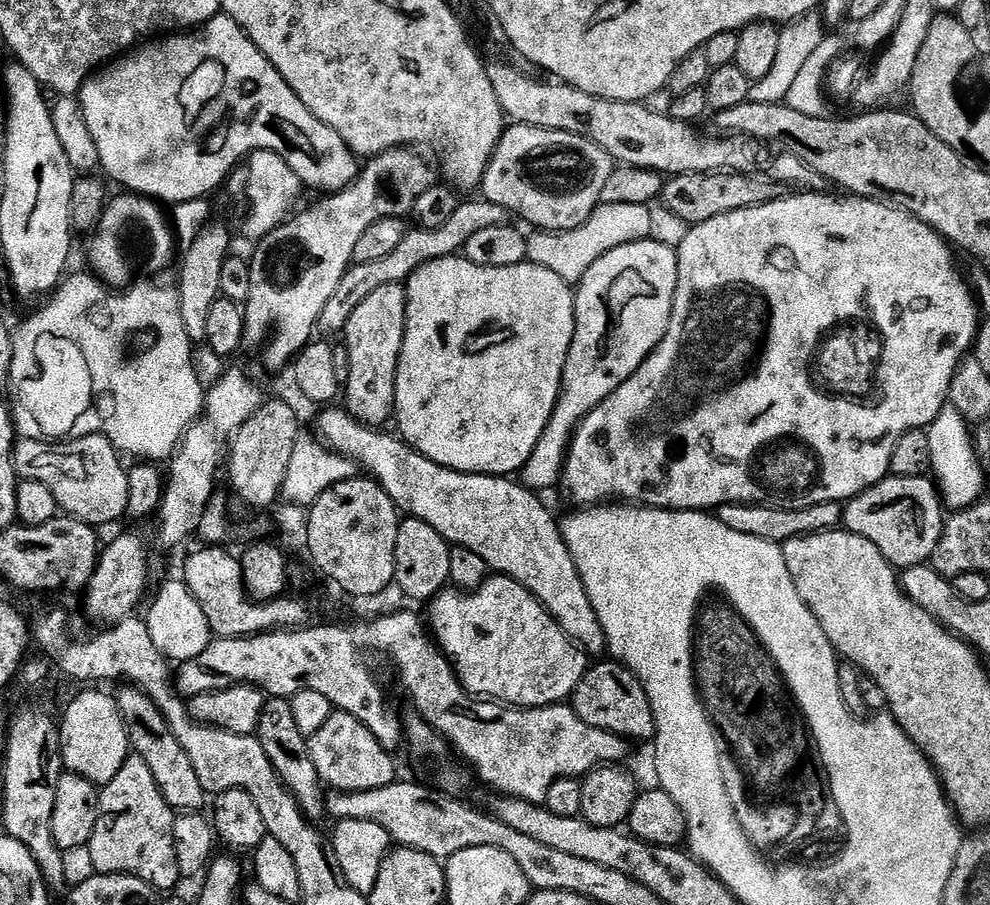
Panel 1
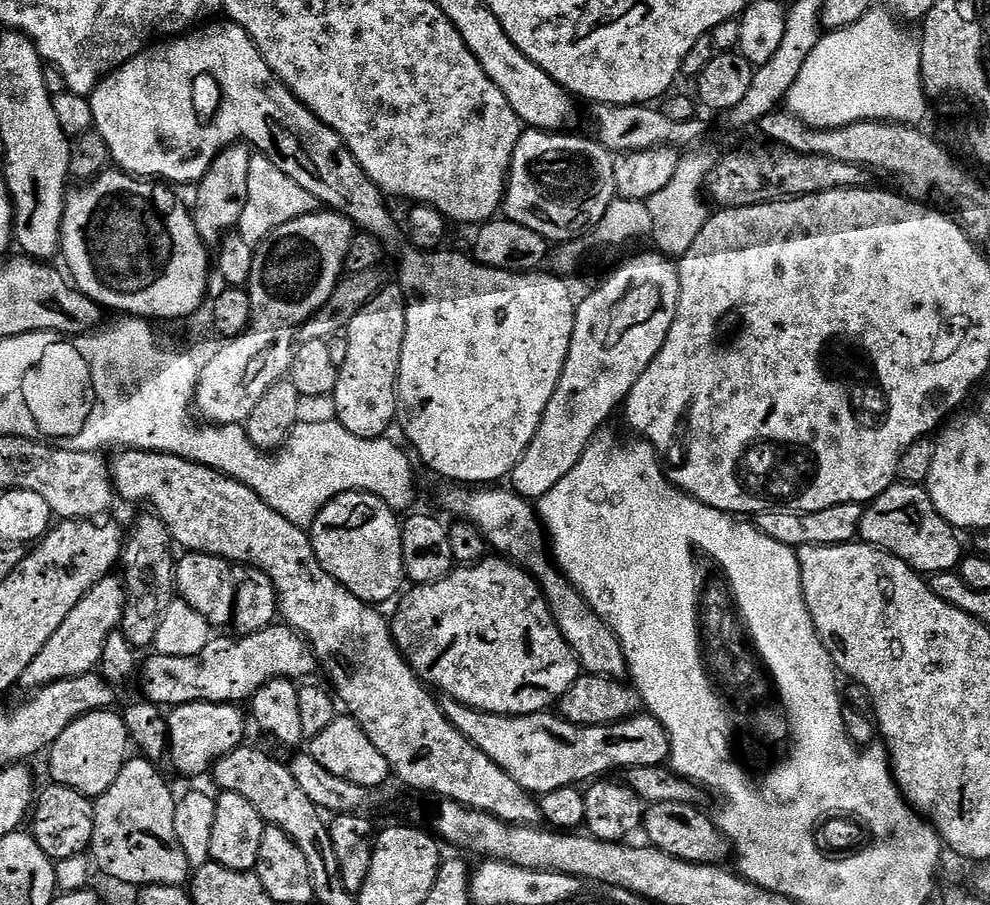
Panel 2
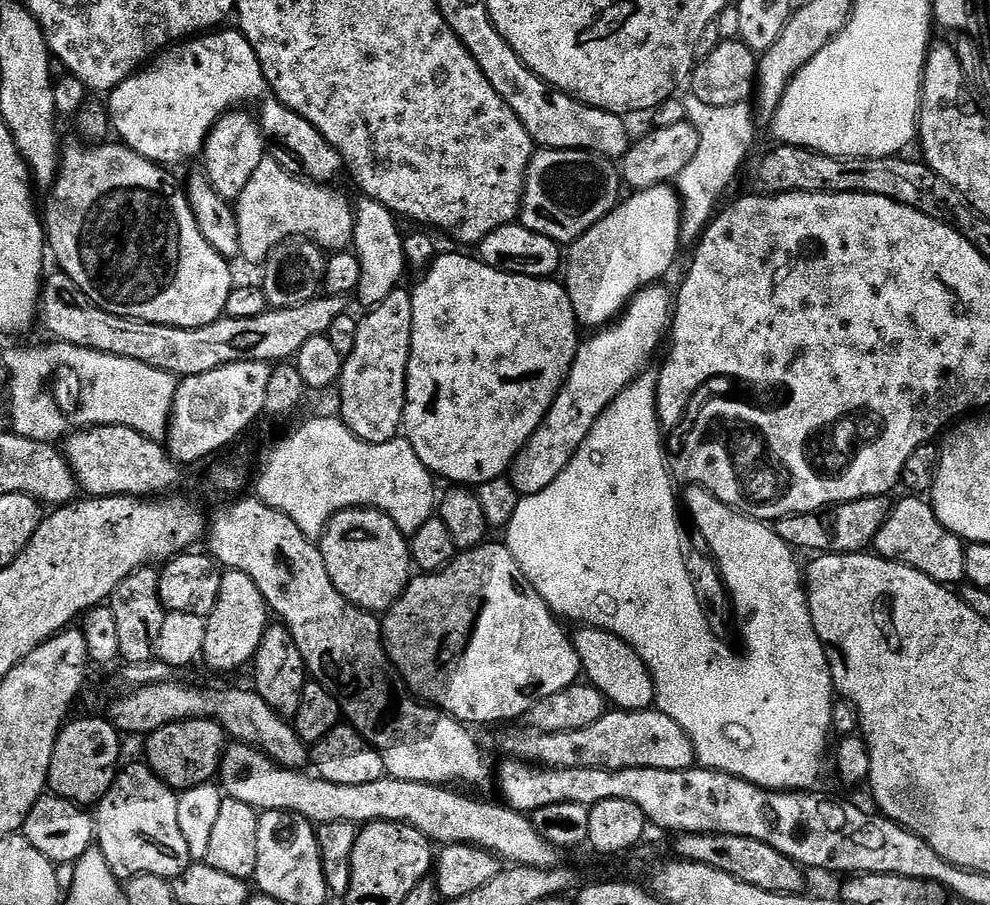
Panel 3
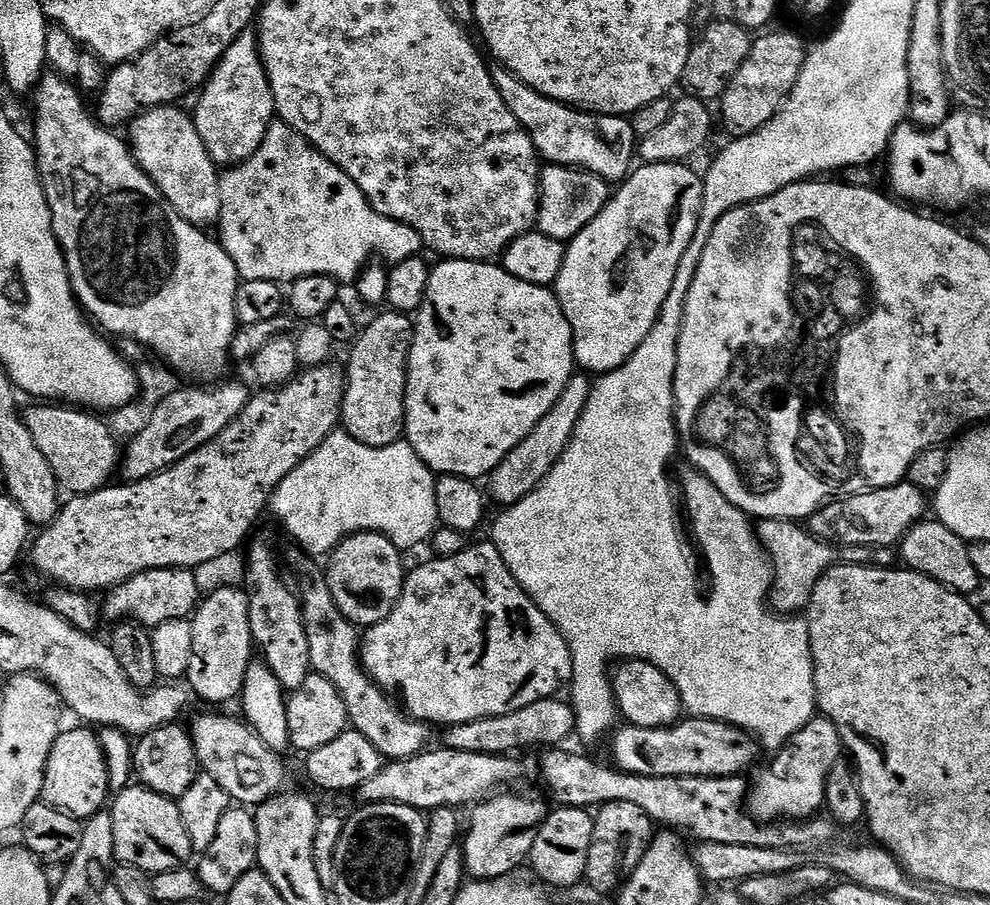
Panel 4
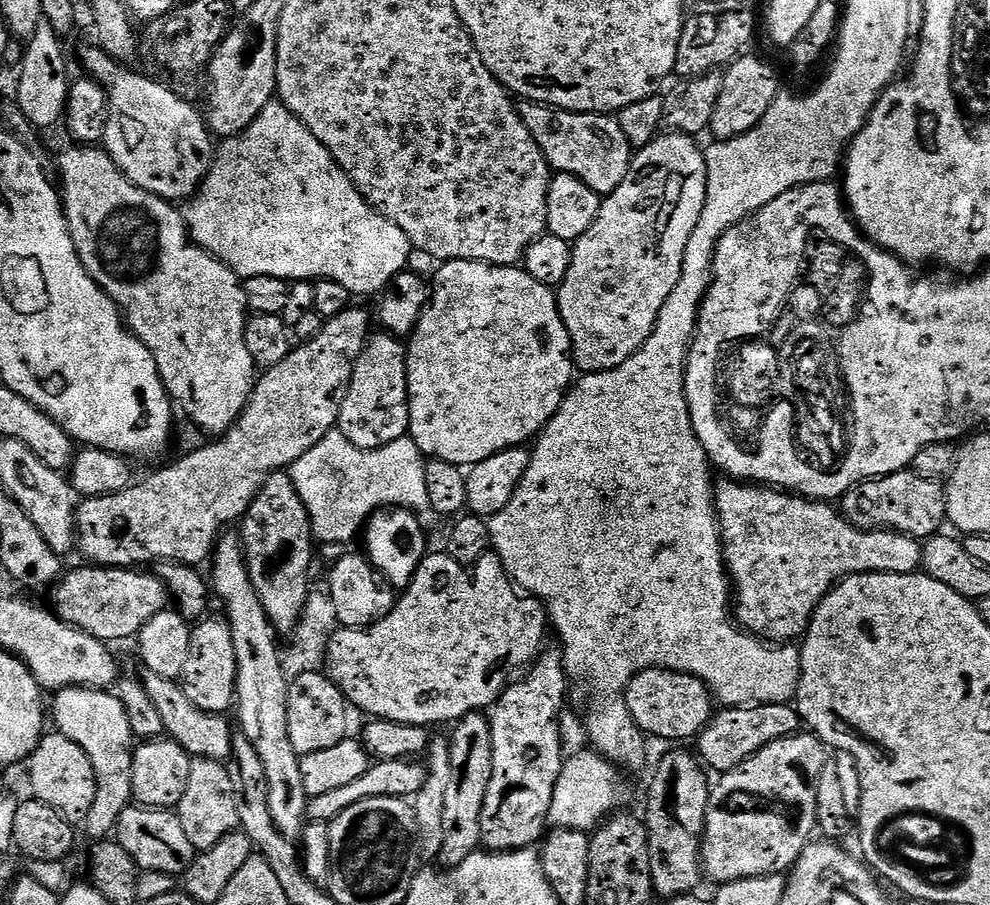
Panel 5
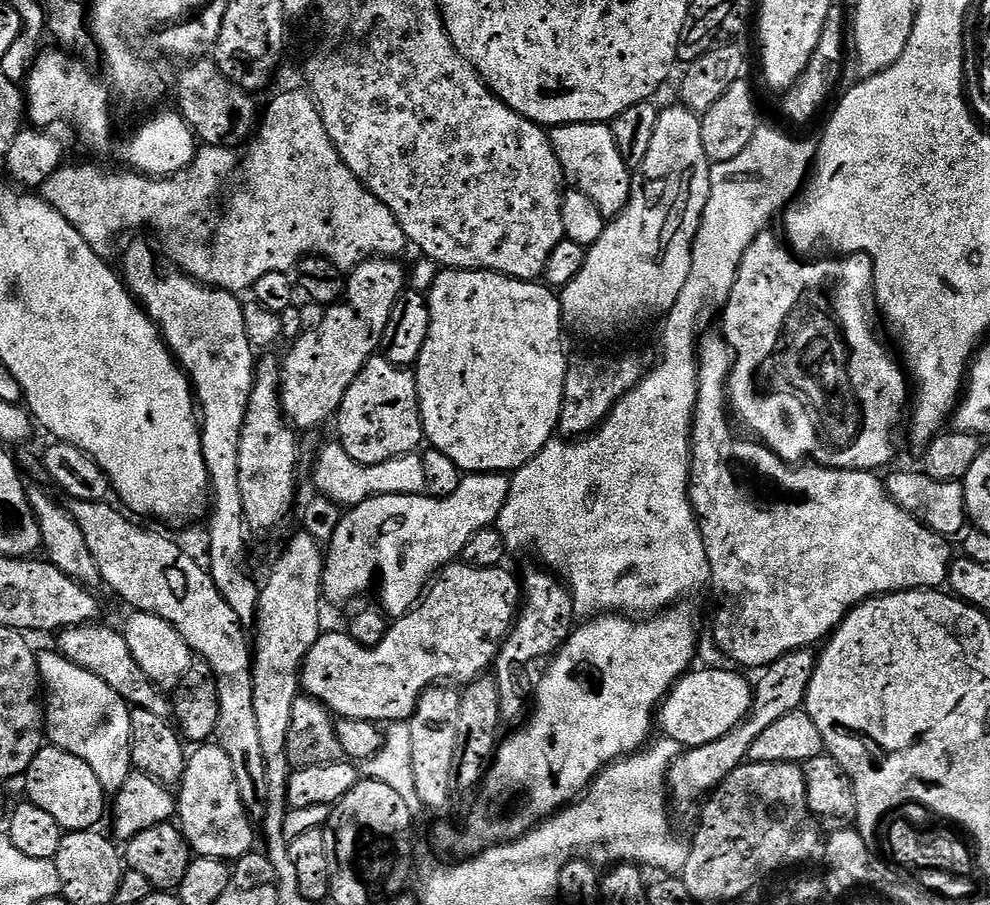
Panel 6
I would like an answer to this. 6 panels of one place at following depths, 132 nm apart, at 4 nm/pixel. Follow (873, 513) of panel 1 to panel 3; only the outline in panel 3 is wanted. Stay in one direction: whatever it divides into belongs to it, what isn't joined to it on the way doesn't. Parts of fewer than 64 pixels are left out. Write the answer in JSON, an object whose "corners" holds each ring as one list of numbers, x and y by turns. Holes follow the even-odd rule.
{"corners":[[908,494,905,497,905,500,900,500,897,504,895,501,891,505,882,530,878,530,874,541,875,555,883,556,886,560,897,560,899,564,910,566,914,570,934,578,934,582,945,586,956,586,956,583,961,583,966,574,965,541,961,540,959,536,955,536,950,530,946,530,946,526,942,526,942,522,927,499,916,494]]}

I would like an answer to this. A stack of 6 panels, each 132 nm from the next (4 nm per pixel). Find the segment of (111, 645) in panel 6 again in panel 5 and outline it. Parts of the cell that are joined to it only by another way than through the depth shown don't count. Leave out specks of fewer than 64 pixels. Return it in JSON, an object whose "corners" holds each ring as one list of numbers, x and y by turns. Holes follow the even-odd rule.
{"corners":[[146,667,139,669,138,679,143,684,146,694,150,694,150,702,154,702,158,714,162,714,164,731,188,752,189,756,201,760,227,761,232,755,234,731,224,721,225,717,219,712,203,712,186,698,183,687,170,678,162,678,162,674,154,674,154,670]]}

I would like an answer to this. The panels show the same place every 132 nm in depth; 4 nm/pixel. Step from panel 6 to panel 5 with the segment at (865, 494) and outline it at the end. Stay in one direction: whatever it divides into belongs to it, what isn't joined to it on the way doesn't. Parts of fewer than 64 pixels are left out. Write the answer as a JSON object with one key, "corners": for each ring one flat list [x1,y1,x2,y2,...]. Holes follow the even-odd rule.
{"corners":[[731,478,721,481,714,488,714,503,720,521,724,563,734,589,734,619,753,636,777,646,799,641,828,593,848,576,867,572,910,574,921,571,924,550,921,541,913,536,887,530,867,532,851,524,839,507,823,500,810,500,779,488]]}

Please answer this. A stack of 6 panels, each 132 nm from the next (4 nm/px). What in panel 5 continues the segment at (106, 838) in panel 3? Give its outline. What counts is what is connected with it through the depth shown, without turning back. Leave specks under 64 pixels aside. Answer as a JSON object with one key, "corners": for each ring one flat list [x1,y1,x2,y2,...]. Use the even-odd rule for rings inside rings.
{"corners":[[129,806,116,824,114,839,126,854,130,854,130,858,134,858,137,869,162,870,177,878,183,877,198,855,190,838,186,838,186,830,182,830,179,815,162,808]]}

